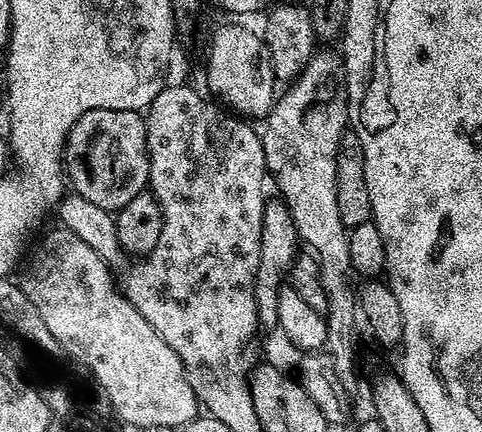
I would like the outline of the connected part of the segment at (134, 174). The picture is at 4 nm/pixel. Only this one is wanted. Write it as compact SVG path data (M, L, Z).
M89 109L70 128L64 150L64 173L74 184L73 192L96 203L96 207L117 211L147 188L150 179L150 152L146 142L146 118L137 109Z

